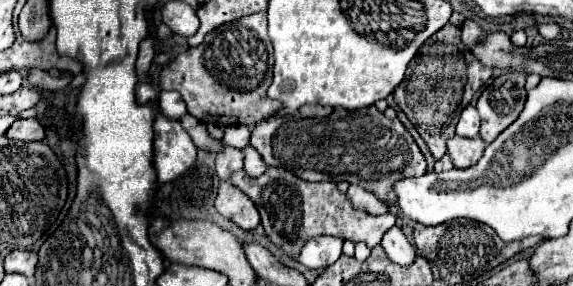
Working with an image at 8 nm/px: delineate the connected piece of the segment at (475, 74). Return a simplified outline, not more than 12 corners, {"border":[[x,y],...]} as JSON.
{"border":[[446,24],[394,90],[440,160],[460,112],[488,82]]}

